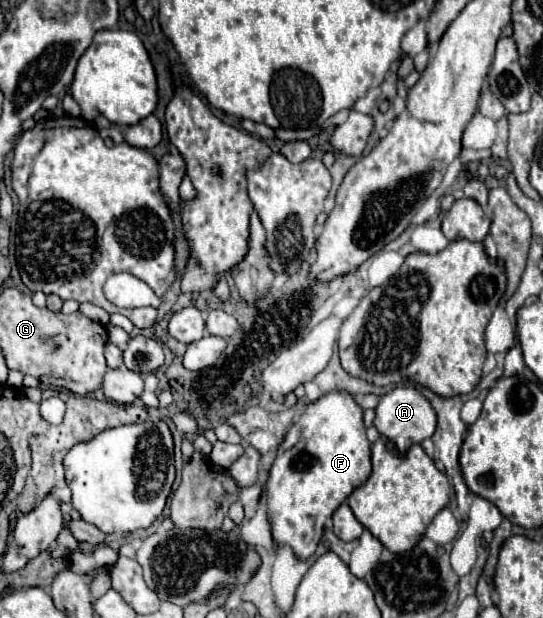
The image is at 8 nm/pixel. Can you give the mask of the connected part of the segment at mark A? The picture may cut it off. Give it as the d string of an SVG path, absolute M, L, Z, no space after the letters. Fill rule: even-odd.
M398 387L380 399L380 403L376 407L374 427L400 453L406 453L414 443L422 443L424 439L432 437L432 433L436 429L436 413L430 407L430 403L414 387Z

